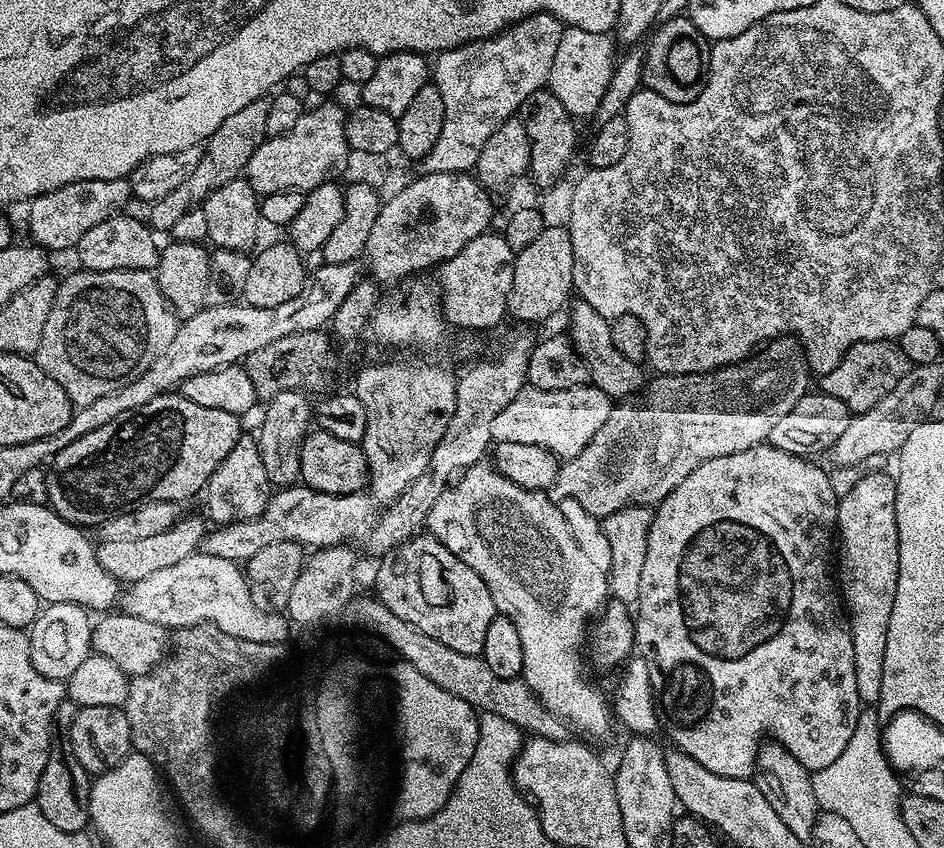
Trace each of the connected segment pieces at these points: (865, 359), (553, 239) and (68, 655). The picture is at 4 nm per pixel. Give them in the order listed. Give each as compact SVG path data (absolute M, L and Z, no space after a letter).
M890 340L858 342L850 346L850 350L846 350L834 370L819 377L818 388L830 398L841 400L848 407L849 413L865 412L870 410L870 406L882 402L882 398L886 398L886 394L890 394L890 390L894 390L894 386L902 382L909 367L906 354L902 354L899 343Z
M546 226L526 250L516 253L514 282L508 295L507 315L516 320L548 320L573 295L574 246L567 227Z
M50 604L41 607L31 628L27 629L28 641L30 642L30 658L34 662L34 670L51 680L66 682L86 662L86 658L93 655L92 650L92 626L94 623L89 609L82 608L78 604Z

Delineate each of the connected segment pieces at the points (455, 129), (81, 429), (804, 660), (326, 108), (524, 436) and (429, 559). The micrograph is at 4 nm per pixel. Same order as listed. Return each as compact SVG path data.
M535 12L494 36L447 48L435 57L436 64L434 60L430 76L442 94L444 121L434 150L422 161L425 173L471 173L475 169L486 140L504 120L515 117L535 92L547 85L550 66L554 66L554 53L558 50L558 42L562 42L564 30L565 25L558 17L548 12Z
M321 263L319 267L316 272L316 288L312 282L306 282L298 298L282 302L282 306L259 308L243 302L209 303L198 314L183 317L170 346L166 346L166 350L162 350L162 354L158 354L158 358L154 358L154 362L146 366L146 370L137 380L126 382L126 386L113 390L86 406L76 408L68 425L54 437L55 443L63 446L74 442L82 438L82 434L104 426L110 418L118 418L118 414L126 414L126 410L138 410L138 406L146 406L150 398L175 389L181 380L194 374L247 361L248 356L254 354L254 350L262 350L262 346L270 346L270 342L286 338L291 332L314 332L323 329L352 288L354 268L352 264L326 263Z
M767 442L750 446L750 450L738 450L734 454L722 454L722 458L710 458L706 462L702 462L702 466L690 470L690 474L686 474L686 478L682 478L682 482L678 482L678 486L674 490L670 490L670 494L666 494L666 498L655 505L652 514L652 525L648 531L646 562L642 565L642 586L638 586L638 594L640 595L638 609L640 608L640 613L637 611L634 616L636 622L636 648L639 655L644 656L646 662L651 666L650 678L653 682L660 680L660 672L668 679L668 684L659 685L658 704L662 709L663 715L664 712L668 715L668 732L672 735L673 742L676 743L673 745L679 751L690 754L690 758L694 758L694 762L706 766L706 770L714 770L714 774L722 774L726 778L747 780L755 773L756 755L760 753L760 746L765 737L771 738L775 743L781 744L786 750L790 750L790 754L794 754L794 758L798 758L798 762L802 762L802 766L807 768L809 772L821 772L842 754L842 750L846 749L846 744L850 742L856 724L860 721L862 705L860 695L858 694L858 682L854 679L854 638L852 637L852 626L848 622L848 614L845 605L842 603L842 596L838 591L837 581L836 584L832 581L834 533L837 531L836 509L838 507L838 491L836 492L835 486L832 485L831 478L815 464L816 462L812 458L795 456L786 450L778 450Z
M320 102L317 108L309 107L298 118L298 123L286 134L268 136L254 150L248 160L248 185L263 198L279 192L310 193L318 186L335 181L336 175L348 164L350 149L344 129L345 109L332 102Z
M589 382L570 390L538 390L526 386L494 418L492 439L496 442L526 442L542 446L561 461L576 456L587 446L594 434L602 430L602 422L610 418L613 397L607 396Z
M417 534L383 557L376 572L375 595L398 618L414 622L422 634L446 642L458 654L479 656L486 642L486 629L498 615L486 582L431 534Z

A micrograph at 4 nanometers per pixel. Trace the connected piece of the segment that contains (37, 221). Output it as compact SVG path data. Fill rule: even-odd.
M128 178L70 182L58 190L50 190L27 201L28 232L33 236L29 237L39 247L53 253L60 252L63 248L75 249L76 243L82 238L82 234L86 234L86 230L98 226L98 222L106 222L106 218L123 213L127 209L124 207L128 200L132 199L132 181Z

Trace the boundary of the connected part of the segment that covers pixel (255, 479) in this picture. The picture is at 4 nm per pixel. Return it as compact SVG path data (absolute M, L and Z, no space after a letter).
M248 434L241 435L240 440L226 454L224 461L214 470L206 489L208 496L207 519L213 525L233 524L239 520L249 520L262 512L268 504L274 486L266 478L266 466L262 466L262 454L258 450L255 439Z

